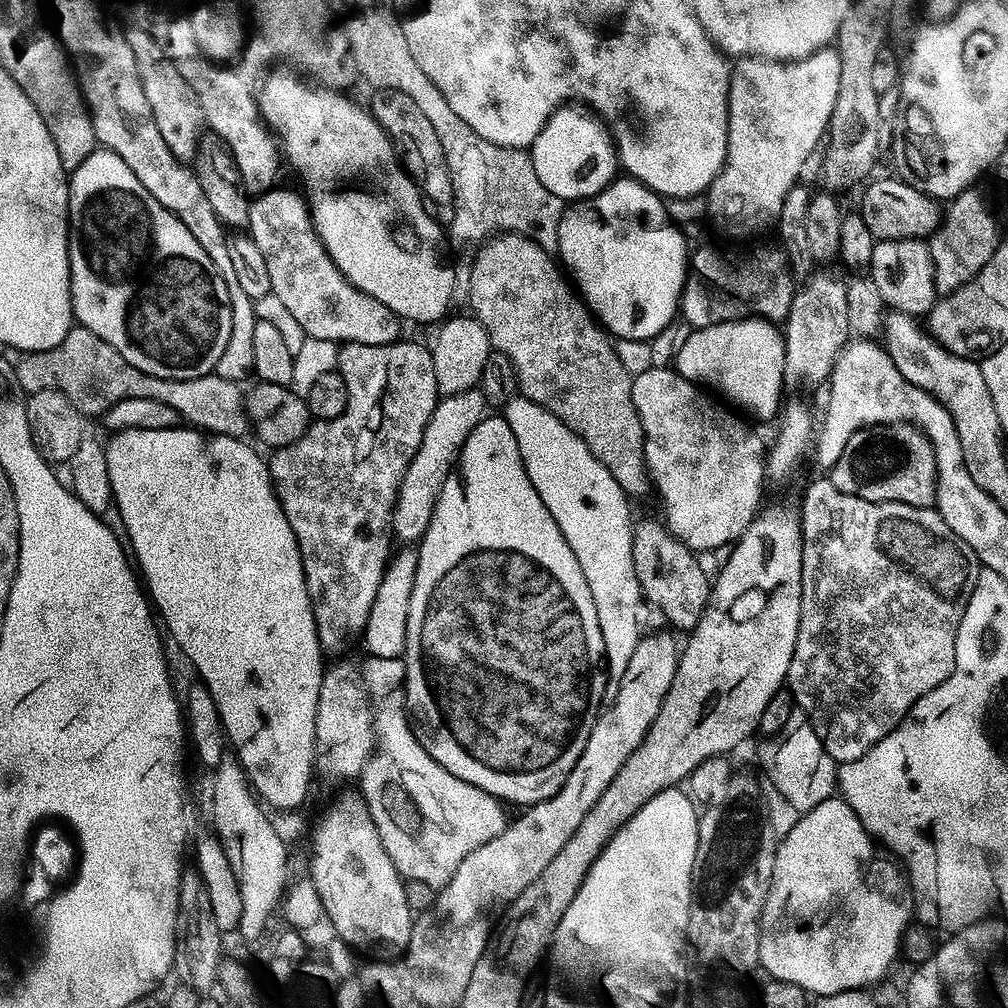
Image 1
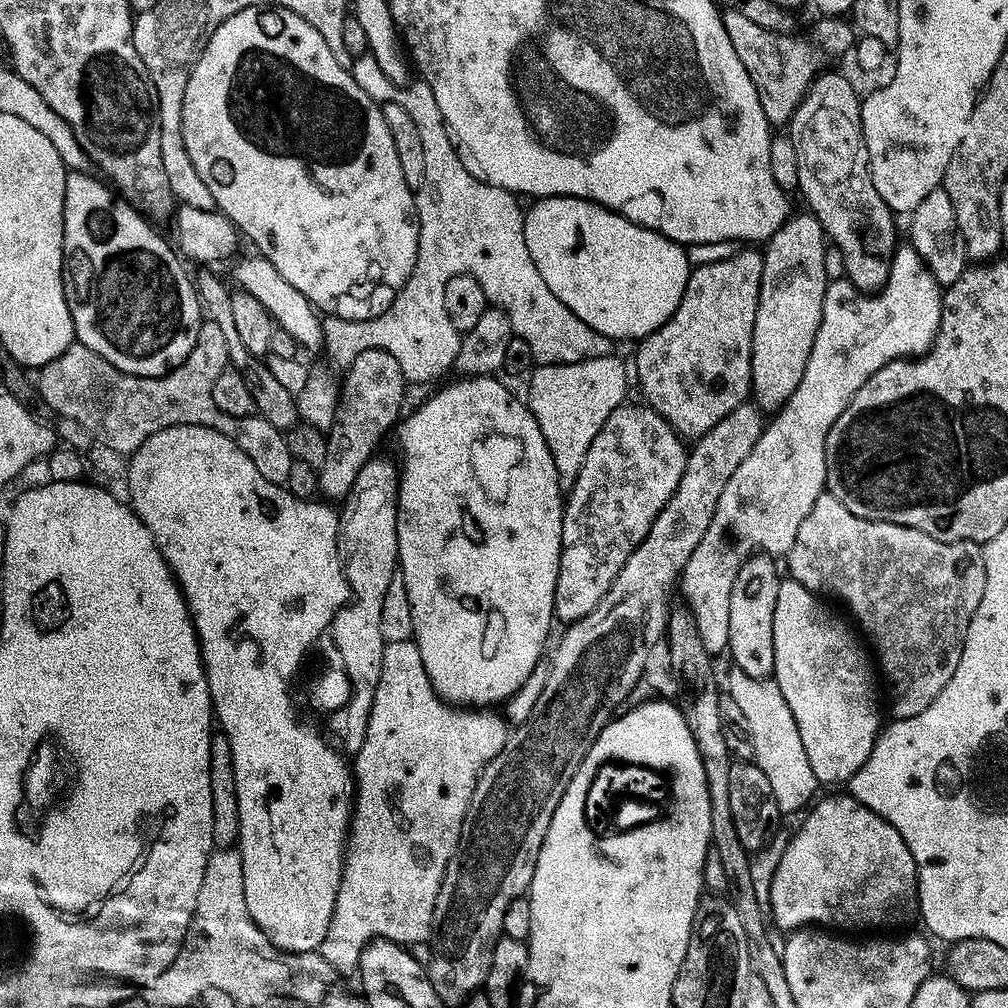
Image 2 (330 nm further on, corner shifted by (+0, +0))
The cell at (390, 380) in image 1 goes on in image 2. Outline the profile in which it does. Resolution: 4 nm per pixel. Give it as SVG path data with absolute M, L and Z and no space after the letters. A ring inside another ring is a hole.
M362 350L358 358L354 358L352 364L347 365L342 381L342 395L339 397L337 406L336 421L333 422L331 431L327 433L326 460L318 469L320 474L319 495L328 502L340 502L347 497L354 486L354 478L358 478L358 470L366 466L369 460L373 459L376 447L380 444L380 439L393 428L401 419L400 407L404 404L404 387L406 381L402 374L402 366L398 366L394 354L386 354L386 350Z

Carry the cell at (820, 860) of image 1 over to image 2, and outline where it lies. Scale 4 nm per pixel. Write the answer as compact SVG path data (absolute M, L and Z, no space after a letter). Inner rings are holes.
M843 795L828 796L825 800L817 799L807 813L809 816L801 822L800 829L789 835L786 854L782 854L782 862L778 862L778 870L774 870L774 882L770 886L770 902L767 907L770 909L770 920L773 925L776 923L778 927L786 928L785 930L795 930L809 926L828 926L828 923L833 920L838 926L836 928L840 930L844 930L842 928L872 928L875 924L886 923L891 916L902 915L911 904L913 907L916 900L916 863L906 842L902 842L902 834L898 834L898 830L894 830L890 822L886 822L881 816L871 812L866 805L859 804L852 795Z

